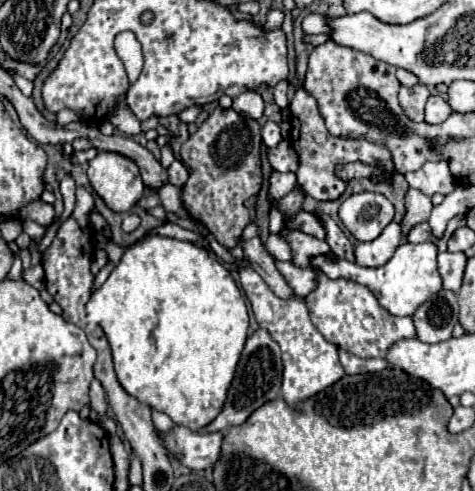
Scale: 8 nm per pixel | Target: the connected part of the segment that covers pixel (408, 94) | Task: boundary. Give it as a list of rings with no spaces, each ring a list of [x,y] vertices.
[[[417,84],[417,86],[401,86],[399,92],[399,102],[405,110],[405,114],[413,120],[413,122],[423,122],[423,110],[425,110],[425,102],[431,96],[429,88],[425,84]]]

